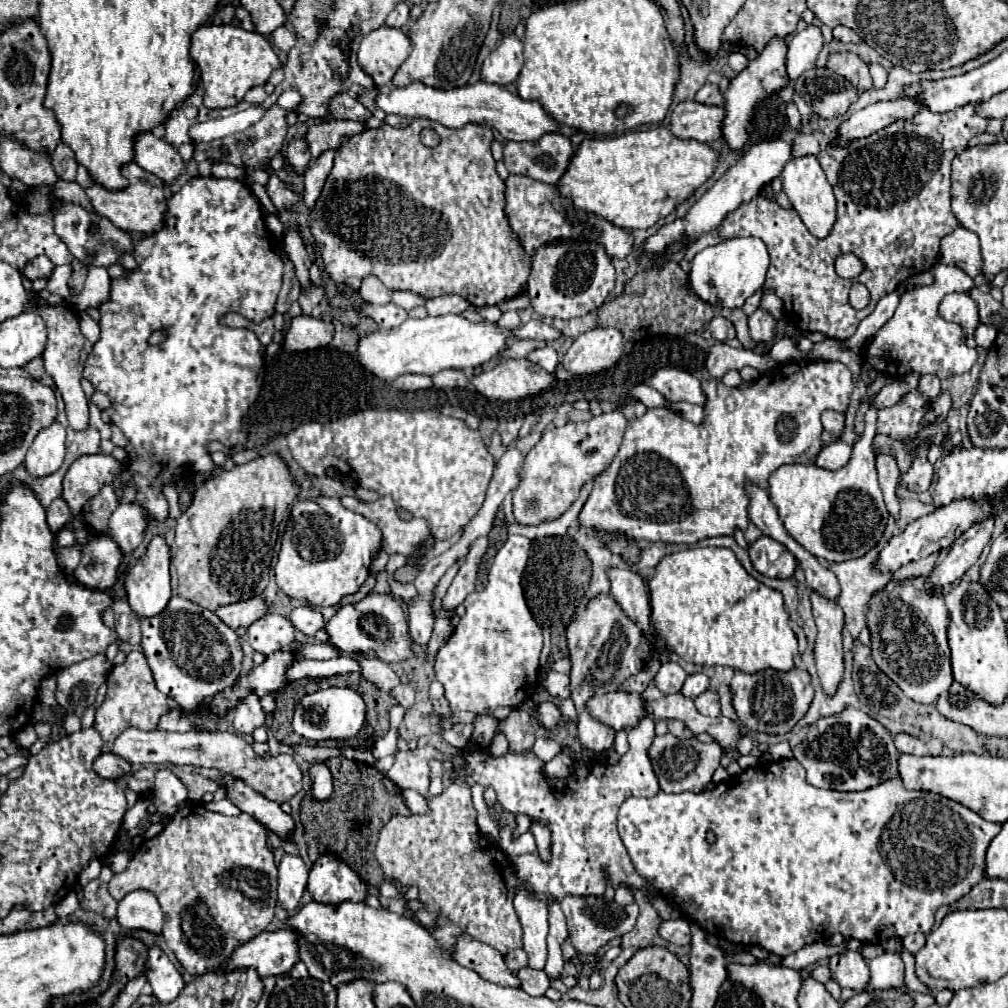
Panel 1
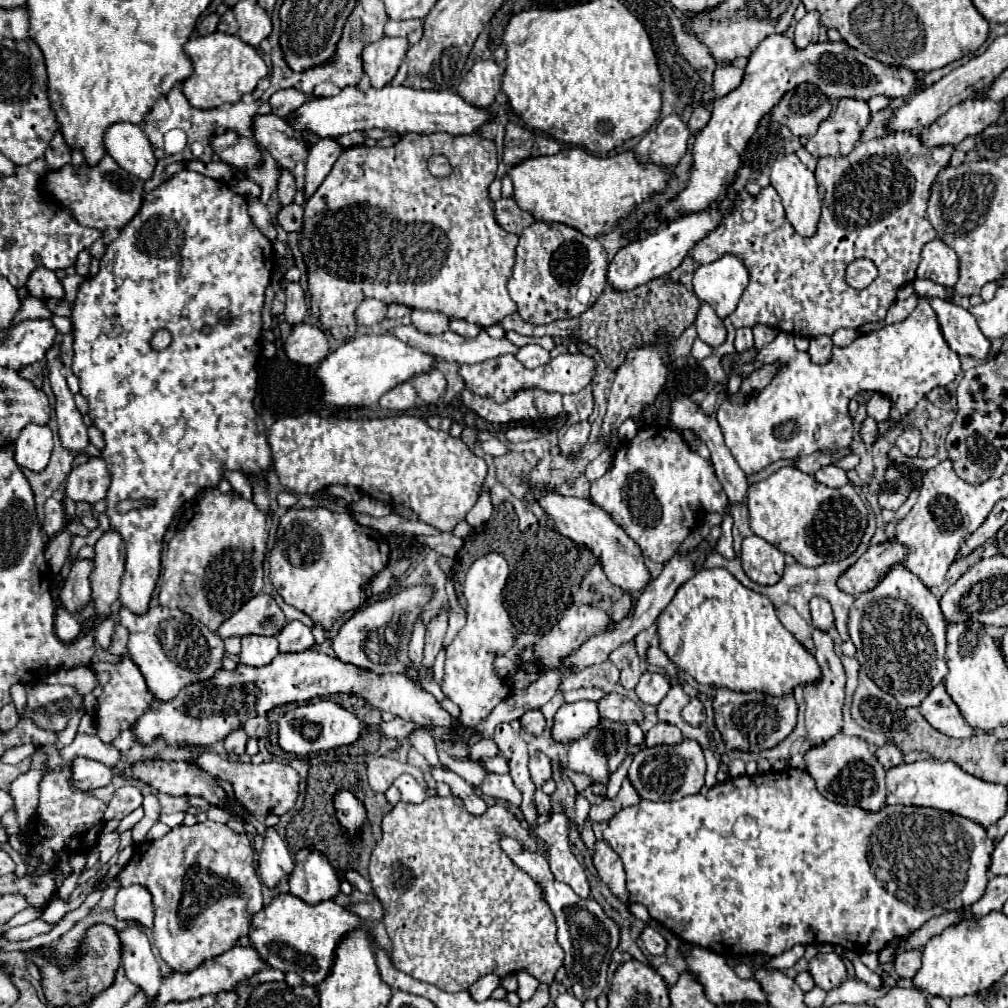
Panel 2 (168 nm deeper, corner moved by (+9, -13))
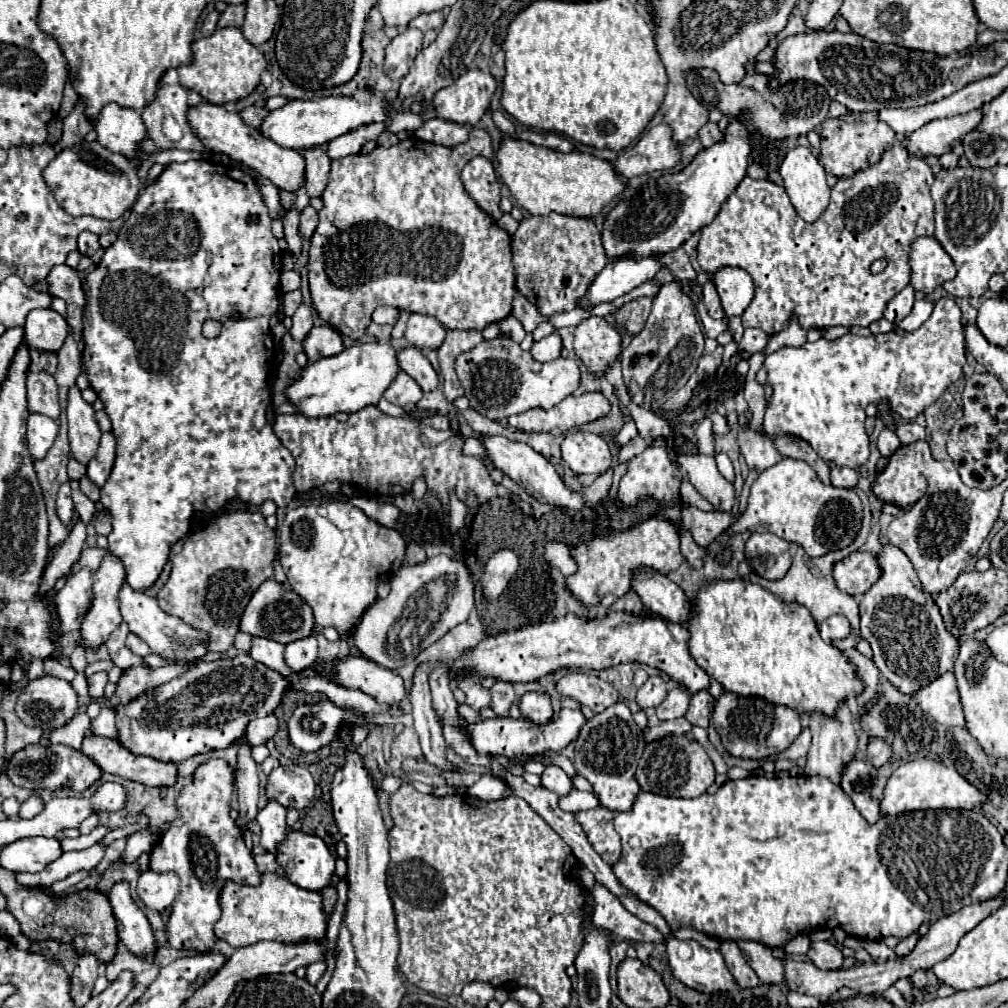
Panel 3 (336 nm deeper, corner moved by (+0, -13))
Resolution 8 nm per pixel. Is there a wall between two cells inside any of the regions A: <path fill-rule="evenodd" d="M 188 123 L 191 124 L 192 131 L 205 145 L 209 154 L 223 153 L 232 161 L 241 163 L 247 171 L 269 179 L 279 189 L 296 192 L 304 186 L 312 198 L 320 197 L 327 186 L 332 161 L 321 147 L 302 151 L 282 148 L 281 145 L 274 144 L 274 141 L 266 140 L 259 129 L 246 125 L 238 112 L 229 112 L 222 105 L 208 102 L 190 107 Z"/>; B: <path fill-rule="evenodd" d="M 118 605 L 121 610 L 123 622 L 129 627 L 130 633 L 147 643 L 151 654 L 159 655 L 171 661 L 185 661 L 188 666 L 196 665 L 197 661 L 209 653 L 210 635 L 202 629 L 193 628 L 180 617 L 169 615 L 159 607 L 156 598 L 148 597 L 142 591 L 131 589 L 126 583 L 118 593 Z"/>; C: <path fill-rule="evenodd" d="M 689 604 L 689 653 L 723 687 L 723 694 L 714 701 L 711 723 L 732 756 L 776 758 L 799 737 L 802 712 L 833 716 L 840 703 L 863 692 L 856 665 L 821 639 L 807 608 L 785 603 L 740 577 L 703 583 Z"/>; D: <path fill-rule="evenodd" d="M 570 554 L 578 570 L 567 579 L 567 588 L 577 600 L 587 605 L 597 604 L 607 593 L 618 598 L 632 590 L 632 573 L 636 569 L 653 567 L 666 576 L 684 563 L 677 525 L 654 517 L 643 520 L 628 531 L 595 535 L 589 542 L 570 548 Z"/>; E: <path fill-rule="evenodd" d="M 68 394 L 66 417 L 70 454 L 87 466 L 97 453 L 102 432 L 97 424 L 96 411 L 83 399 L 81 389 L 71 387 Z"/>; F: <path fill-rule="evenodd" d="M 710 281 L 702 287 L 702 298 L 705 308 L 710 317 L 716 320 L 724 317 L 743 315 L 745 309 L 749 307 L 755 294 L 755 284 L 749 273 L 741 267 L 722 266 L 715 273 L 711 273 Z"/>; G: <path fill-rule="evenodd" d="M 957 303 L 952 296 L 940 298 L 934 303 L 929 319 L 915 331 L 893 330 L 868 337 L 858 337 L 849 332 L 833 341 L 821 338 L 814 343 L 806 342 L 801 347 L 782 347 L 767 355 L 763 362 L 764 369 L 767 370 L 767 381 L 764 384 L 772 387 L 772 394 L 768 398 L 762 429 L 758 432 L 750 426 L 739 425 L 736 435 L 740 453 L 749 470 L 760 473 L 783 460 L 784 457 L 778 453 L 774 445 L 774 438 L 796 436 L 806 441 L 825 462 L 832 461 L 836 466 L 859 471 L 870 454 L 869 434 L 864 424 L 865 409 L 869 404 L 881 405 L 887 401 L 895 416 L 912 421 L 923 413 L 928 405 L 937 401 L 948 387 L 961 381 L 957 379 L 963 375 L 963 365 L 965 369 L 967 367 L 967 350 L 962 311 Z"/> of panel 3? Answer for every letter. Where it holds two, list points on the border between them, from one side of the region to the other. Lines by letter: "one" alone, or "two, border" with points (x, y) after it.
A: two, border (300, 151), (299, 154), (304, 159), (304, 185)
B: one
C: two, border (724, 691), (729, 690), (744, 696), (760, 696), (770, 702), (790, 706), (799, 714)
D: one
E: one
F: two, border (711, 280), (722, 306), (722, 311), (726, 316)
G: one

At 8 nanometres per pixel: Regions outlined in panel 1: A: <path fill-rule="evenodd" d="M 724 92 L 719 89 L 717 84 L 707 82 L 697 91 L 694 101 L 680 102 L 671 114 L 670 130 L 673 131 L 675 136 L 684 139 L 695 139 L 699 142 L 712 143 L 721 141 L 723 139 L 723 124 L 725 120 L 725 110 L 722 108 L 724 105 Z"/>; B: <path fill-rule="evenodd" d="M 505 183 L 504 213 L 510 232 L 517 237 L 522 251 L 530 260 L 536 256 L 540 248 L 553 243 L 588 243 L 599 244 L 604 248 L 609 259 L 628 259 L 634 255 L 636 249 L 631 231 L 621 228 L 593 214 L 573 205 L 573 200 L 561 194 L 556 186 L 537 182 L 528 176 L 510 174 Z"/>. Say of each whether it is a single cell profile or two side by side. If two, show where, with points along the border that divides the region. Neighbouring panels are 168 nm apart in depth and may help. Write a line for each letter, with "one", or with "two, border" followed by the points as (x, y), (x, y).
A: two, border (694, 101), (719, 105), (721, 107)
B: one

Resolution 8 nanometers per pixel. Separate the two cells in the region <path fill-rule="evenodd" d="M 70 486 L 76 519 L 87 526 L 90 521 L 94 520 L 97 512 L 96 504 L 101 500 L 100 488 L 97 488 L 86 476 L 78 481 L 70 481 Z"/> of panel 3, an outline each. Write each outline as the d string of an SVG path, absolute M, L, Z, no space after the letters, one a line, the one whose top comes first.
M86 476L81 477L81 479L78 479L79 482L79 490L93 503L98 503L101 500L100 496L100 488L97 488L93 482Z
M70 481L70 486L72 489L72 501L76 511L76 519L83 522L84 526L87 526L90 521L94 520L97 512L96 503L93 503L91 499L79 490L78 481Z

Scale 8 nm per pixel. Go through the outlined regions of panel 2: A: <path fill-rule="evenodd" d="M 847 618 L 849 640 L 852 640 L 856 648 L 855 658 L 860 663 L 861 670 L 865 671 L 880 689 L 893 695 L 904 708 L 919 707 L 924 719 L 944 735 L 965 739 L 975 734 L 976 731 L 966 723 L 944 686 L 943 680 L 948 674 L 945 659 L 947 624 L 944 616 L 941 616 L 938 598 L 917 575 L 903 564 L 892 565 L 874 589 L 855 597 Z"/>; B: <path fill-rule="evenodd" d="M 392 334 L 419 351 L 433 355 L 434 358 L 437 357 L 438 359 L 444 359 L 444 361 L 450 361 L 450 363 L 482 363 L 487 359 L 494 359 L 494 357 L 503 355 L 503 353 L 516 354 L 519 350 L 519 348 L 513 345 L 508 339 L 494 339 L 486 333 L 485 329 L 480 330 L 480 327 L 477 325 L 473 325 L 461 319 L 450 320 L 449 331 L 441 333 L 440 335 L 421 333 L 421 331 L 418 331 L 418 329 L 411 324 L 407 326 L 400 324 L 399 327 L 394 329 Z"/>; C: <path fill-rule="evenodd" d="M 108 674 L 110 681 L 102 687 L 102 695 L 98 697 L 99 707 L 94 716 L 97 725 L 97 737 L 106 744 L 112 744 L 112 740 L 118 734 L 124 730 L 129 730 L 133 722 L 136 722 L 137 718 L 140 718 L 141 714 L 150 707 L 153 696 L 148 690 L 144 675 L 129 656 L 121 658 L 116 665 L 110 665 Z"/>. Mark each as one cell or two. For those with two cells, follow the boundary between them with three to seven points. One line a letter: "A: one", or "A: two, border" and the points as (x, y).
A: two, border (942, 682), (936, 684), (925, 695), (919, 706)
B: two, border (449, 330), (451, 329), (467, 337), (473, 337), (481, 330)
C: one

